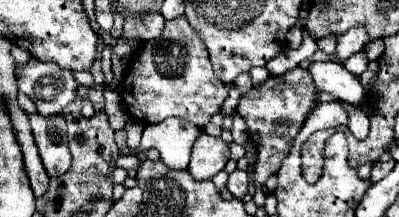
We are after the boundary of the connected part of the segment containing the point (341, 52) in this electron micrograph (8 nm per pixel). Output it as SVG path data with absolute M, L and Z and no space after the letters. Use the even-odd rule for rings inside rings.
M354 26L354 30L348 30L346 34L342 34L338 38L338 46L336 46L336 56L346 60L348 56L356 54L358 50L364 48L364 44L368 42L366 38L366 30L362 30L362 26Z

